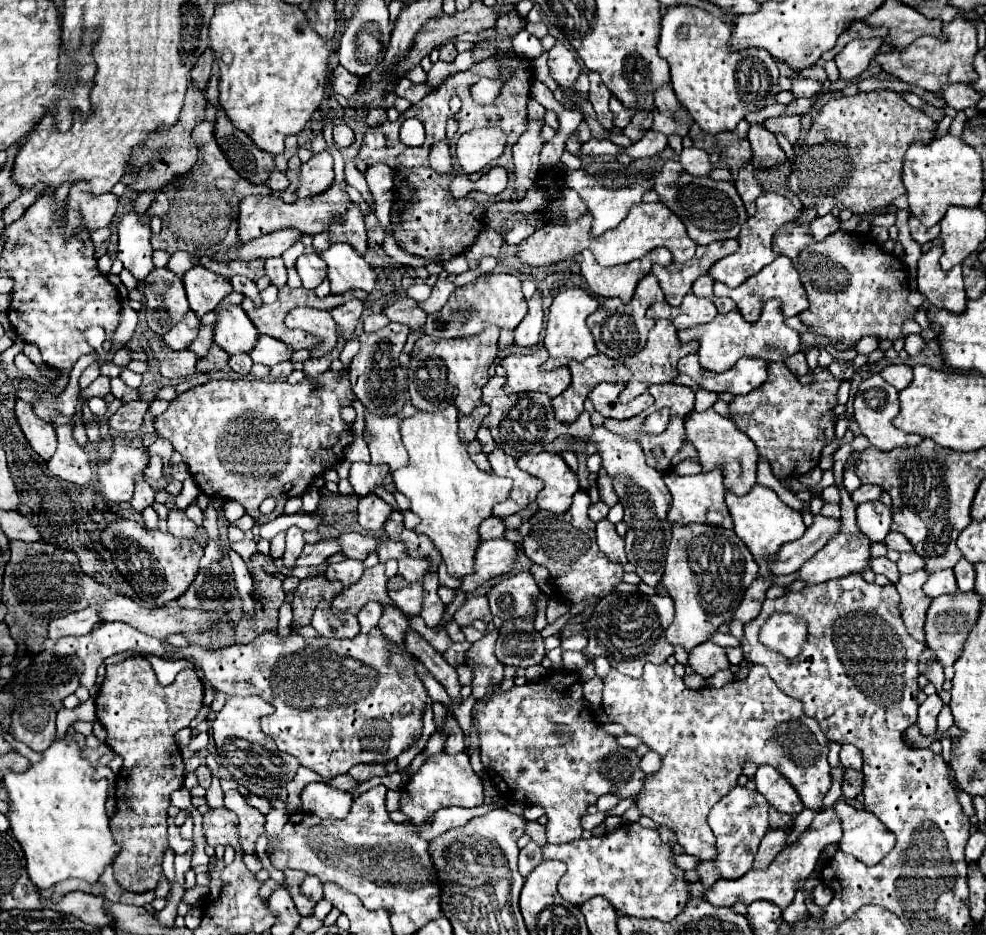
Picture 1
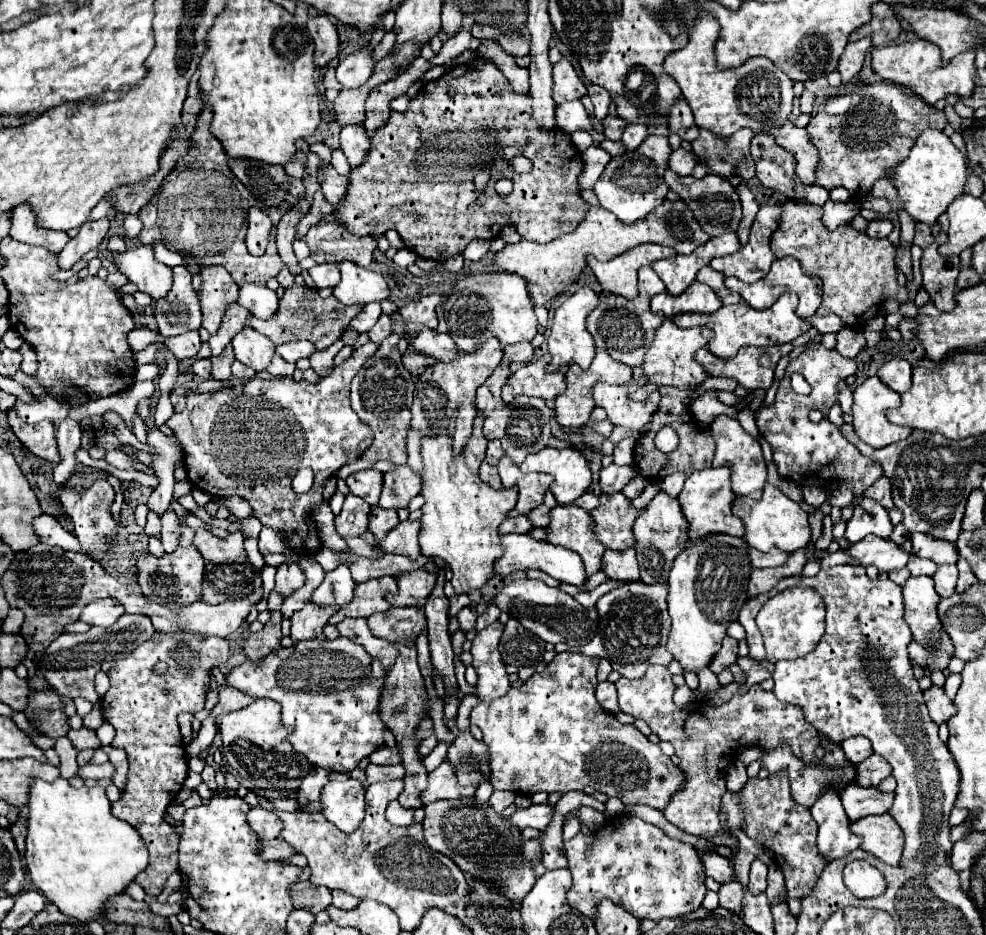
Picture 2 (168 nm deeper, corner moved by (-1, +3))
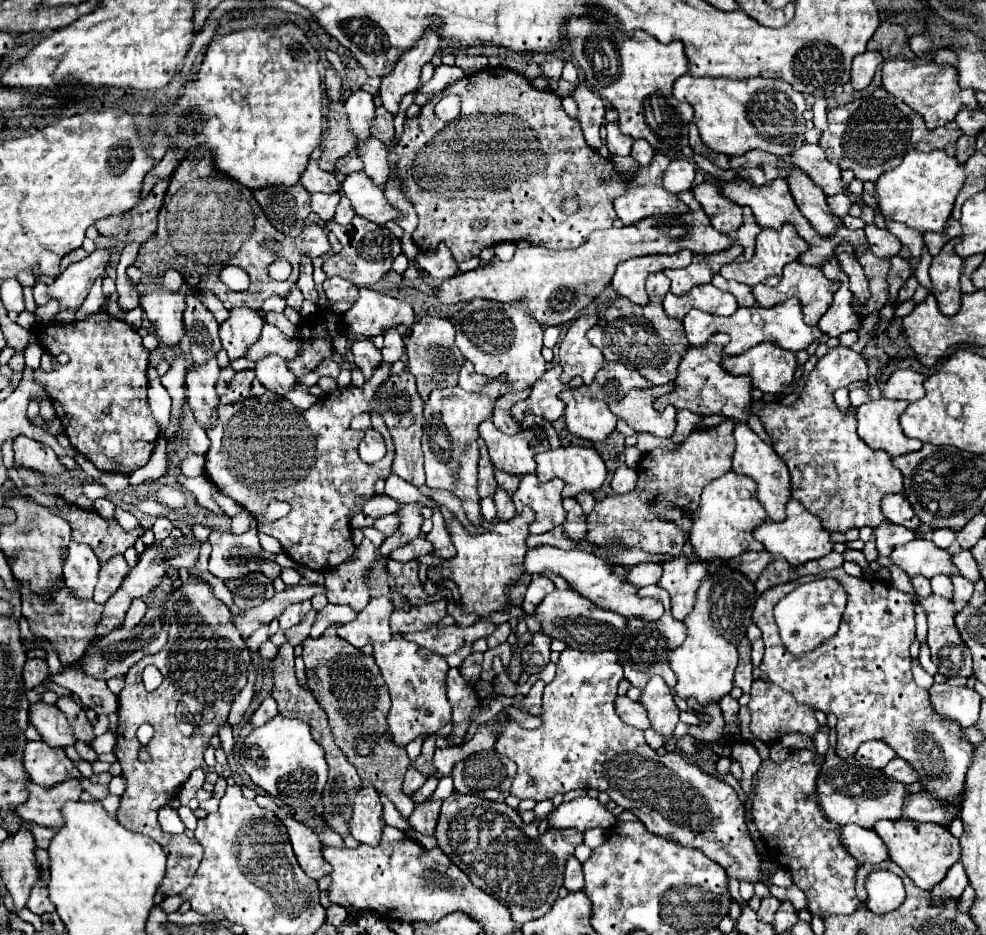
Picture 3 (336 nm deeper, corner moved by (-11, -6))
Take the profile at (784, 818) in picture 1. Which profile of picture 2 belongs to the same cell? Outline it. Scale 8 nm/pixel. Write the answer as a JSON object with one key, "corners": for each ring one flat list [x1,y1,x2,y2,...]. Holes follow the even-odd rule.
{"corners":[[786,772,770,776,766,780,750,778,746,786,738,792,742,804,746,808,746,834,760,842,762,846,776,856,776,864,780,866,788,890,788,898,804,898,816,884,820,872,828,864,816,848,816,832,818,826,810,816,810,810,796,804,790,796,790,786]]}

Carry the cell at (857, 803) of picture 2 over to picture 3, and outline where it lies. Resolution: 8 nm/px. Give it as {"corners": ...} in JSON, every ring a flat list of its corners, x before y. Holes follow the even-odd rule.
{"corners":[[914,793,906,799,904,805,904,817,908,817,910,821,930,821,944,827,958,815,958,811,960,799,956,799,956,805,940,805,940,801,928,797,928,793]]}

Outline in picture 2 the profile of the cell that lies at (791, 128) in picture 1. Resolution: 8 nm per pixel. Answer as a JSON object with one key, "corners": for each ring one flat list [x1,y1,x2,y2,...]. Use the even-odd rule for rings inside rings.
{"corners":[[792,122,782,124,774,132,776,142,794,154,796,174,804,184,814,184,814,172,818,164,818,150,812,146,806,128,798,128]]}

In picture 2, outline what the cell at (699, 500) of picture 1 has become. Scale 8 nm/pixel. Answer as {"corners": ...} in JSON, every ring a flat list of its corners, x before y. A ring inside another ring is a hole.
{"corners":[[722,466,722,468,704,468,704,470,692,472,690,478,684,482,682,492,678,494,682,514,690,524,688,536,698,538,698,536,706,536,708,532,724,532,724,534,742,536,744,524,738,516,732,514,730,510,732,500,734,500,734,492,730,488,730,468]]}

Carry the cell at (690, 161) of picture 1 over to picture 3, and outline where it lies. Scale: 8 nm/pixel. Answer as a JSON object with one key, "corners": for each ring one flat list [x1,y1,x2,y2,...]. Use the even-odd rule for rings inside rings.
{"corners":[[690,159,672,161,664,173,664,189,674,195,690,189,690,185,694,181,694,173,696,173,694,161,690,161]]}

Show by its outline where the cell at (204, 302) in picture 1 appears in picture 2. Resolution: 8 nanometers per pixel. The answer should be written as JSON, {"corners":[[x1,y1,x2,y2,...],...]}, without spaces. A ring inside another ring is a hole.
{"corners":[[223,266,202,268,200,278,202,288,196,294,202,308,202,328,214,334,222,322,226,304,238,300,238,284,234,284]]}

